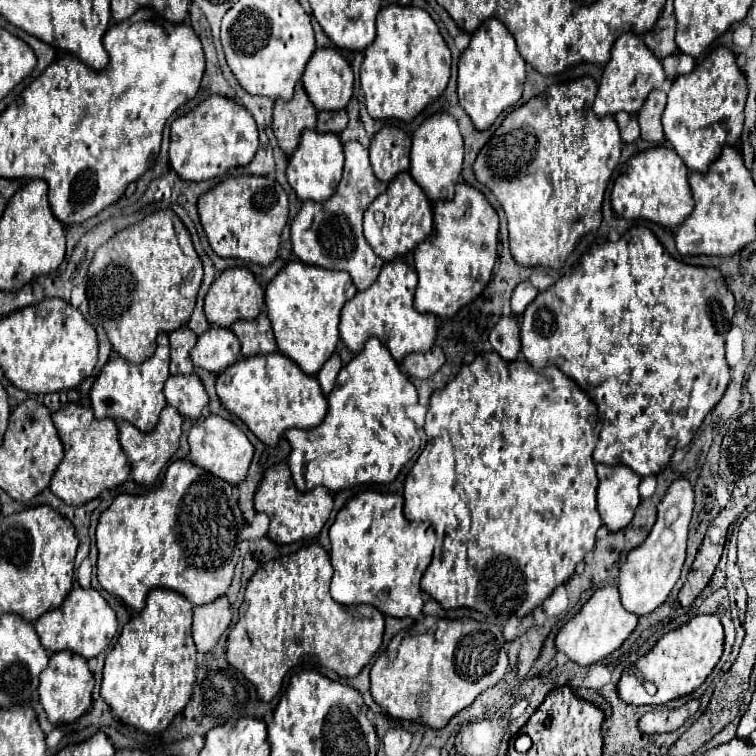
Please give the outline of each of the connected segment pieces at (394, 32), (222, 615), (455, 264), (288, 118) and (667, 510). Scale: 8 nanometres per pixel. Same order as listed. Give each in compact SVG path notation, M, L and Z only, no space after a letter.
M389 4L377 14L377 38L365 50L361 90L367 112L375 120L413 120L429 102L439 98L449 82L451 52L435 20L421 8Z
M227 596L215 598L205 606L195 606L193 610L193 640L199 652L209 652L219 636L231 624L231 606Z
M459 182L453 200L433 204L433 234L415 248L415 270L419 276L415 308L435 316L455 316L457 310L475 300L487 286L497 260L499 218L487 198L473 186Z
M301 82L295 86L295 96L289 102L285 100L275 102L271 128L275 132L281 150L287 156L291 156L293 150L297 148L301 132L305 128L315 128L315 122L317 122L317 110L311 104Z
M679 478L669 486L663 500L659 502L657 520L647 540L643 540L643 544L639 544L627 554L627 560L619 570L617 588L621 604L623 608L627 608L627 612L635 612L635 616L649 614L657 606L661 606L669 596L669 592L673 590L685 560L685 544L687 544L691 512L693 512L693 486L685 478Z

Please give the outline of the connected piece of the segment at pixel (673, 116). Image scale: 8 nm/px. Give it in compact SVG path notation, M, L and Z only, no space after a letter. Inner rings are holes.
M717 46L703 62L699 62L691 74L675 78L667 92L667 106L663 112L665 138L673 150L681 156L685 166L695 172L707 172L711 160L715 160L723 146L733 146L743 130L743 108L747 98L747 82L741 74L735 54Z

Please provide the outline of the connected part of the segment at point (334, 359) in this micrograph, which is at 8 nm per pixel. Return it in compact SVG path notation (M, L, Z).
M335 352L335 354L327 360L327 364L323 364L323 368L321 368L319 374L317 374L317 380L319 380L325 396L333 390L339 370L341 370L341 356L339 356L339 352Z

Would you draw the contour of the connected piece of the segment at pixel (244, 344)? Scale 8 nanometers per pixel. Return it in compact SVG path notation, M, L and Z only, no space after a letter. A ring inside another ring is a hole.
M261 312L255 320L237 320L231 330L241 342L241 354L243 356L255 356L255 354L271 354L277 350L275 336L271 322L265 312Z

